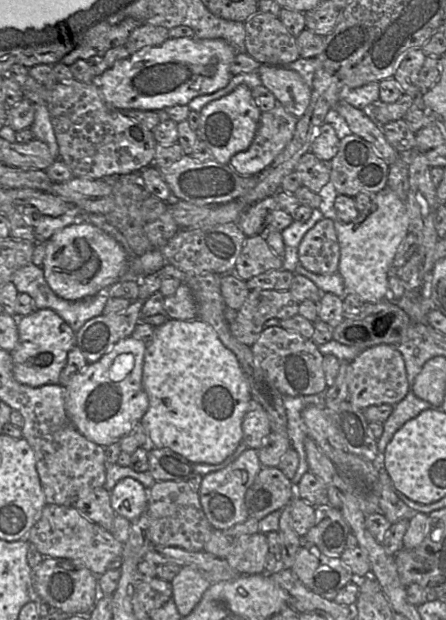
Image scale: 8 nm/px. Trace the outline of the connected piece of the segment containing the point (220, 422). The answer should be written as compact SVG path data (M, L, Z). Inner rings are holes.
M168 318L165 323L155 327L152 340L147 343L142 371L142 386L149 400L149 406L140 422L144 426L149 445L154 448L167 448L180 454L190 463L220 464L231 456L238 445L243 441L242 421L251 400L248 381L239 365L235 354L230 351L219 339L214 328L200 318L189 320L176 320Z

